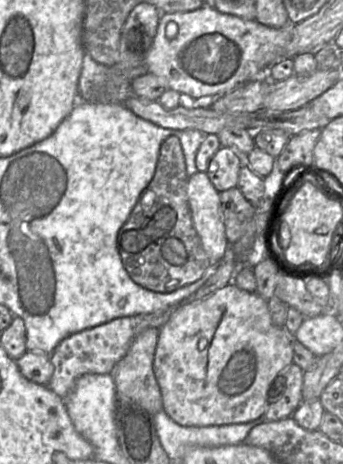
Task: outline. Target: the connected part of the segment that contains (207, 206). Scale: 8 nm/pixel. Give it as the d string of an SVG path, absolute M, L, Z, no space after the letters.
M198 171L188 178L187 197L192 222L200 238L203 249L207 254L210 263L217 263L224 257L226 250L230 245L226 238L221 213L220 192L215 189L206 172Z

